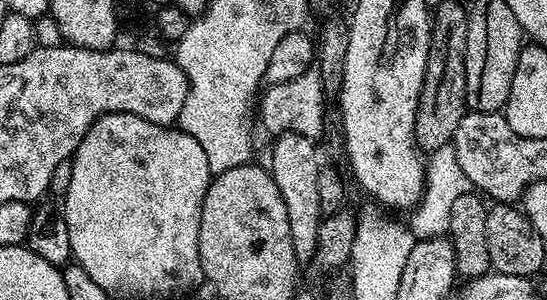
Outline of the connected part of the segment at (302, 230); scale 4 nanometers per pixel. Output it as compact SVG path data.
M285 133L275 136L276 144L272 147L272 179L286 201L286 217L290 217L290 233L294 241L297 260L311 260L316 253L319 227L322 220L318 189L319 173L322 161L316 156L317 144L305 135Z

